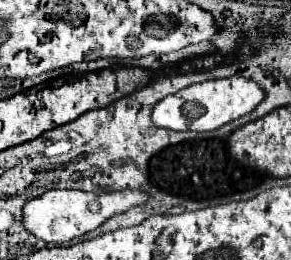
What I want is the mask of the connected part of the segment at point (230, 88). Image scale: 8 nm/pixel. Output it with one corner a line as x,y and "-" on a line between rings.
230,76
222,80
208,80
200,84
192,84
182,88
180,92
162,98
152,108
152,122
158,128
168,130
194,130
194,132
210,132
226,122
232,122
248,112
252,112
264,98
264,90
250,78
242,76

